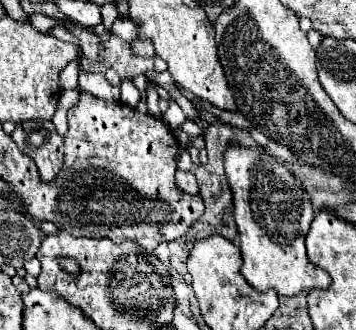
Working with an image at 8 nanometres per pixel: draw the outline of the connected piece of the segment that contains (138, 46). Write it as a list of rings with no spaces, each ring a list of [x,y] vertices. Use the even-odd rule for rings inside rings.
[[[136,39],[136,41],[132,41],[132,51],[134,51],[134,55],[154,57],[154,45],[152,45],[150,39]]]

